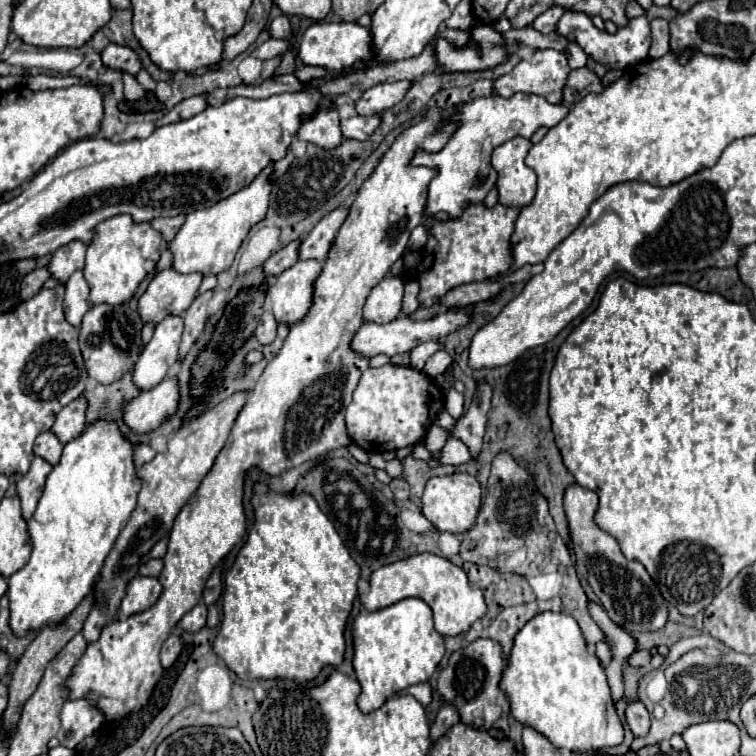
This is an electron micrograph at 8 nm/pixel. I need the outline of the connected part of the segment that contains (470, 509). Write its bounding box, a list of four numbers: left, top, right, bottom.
[422,474,480,534]

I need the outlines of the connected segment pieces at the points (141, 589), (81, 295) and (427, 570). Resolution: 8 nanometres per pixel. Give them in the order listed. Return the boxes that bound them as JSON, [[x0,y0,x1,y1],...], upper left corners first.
[[120,576,162,616],[64,270,88,326],[358,552,486,636]]

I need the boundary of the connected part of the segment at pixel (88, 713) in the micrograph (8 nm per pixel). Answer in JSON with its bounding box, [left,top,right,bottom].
[56,698,106,748]

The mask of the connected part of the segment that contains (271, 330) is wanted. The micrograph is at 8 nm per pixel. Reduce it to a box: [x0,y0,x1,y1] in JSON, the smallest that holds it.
[256,312,276,346]

